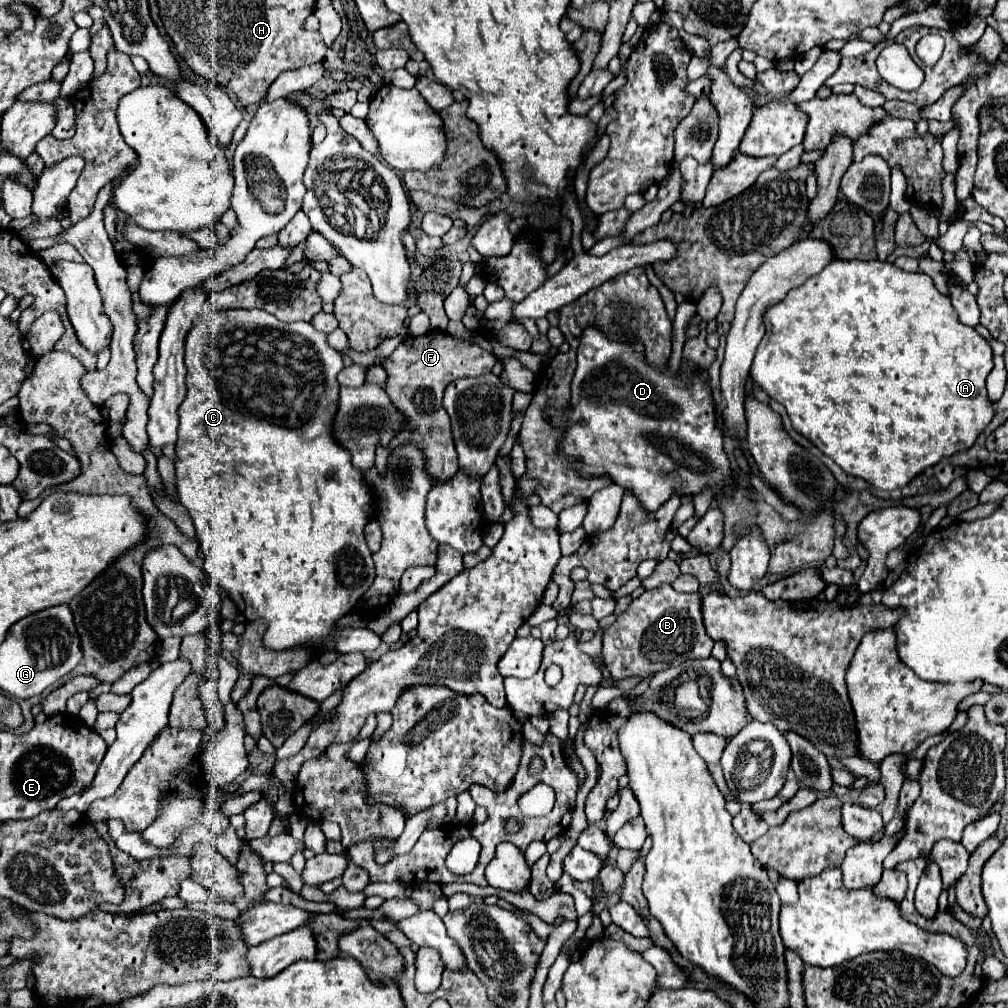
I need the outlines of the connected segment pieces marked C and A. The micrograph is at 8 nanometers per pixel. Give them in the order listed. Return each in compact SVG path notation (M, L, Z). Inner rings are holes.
M226 309L226 311L206 311L194 323L186 337L186 399L178 407L180 427L178 427L178 443L176 443L176 481L178 481L178 495L180 503L188 509L200 551L204 553L204 571L216 579L236 607L244 613L246 619L266 619L268 629L264 635L266 647L270 649L290 649L296 645L322 649L324 641L328 639L330 629L334 623L352 611L356 601L364 595L374 579L374 561L372 553L366 547L364 527L374 515L374 501L370 489L362 477L362 471L352 465L352 453L346 451L332 435L332 417L338 411L338 381L336 375L344 369L342 355L332 349L326 341L326 333L316 331L312 323L296 321L296 323L282 323L268 311L260 309ZM274 367L286 367L286 377L282 373L274 373Z
M832 259L832 263L828 263L822 269L822 273L810 277L804 285L792 289L784 297L784 301L770 307L764 313L764 325L766 325L766 335L758 347L758 353L749 372L752 381L760 389L764 389L774 401L786 407L792 427L800 435L812 441L824 455L836 461L848 475L862 477L866 479L868 485L874 485L876 489L888 489L888 491L900 489L906 483L910 483L918 473L922 473L926 467L936 465L942 457L950 457L958 451L968 449L994 417L992 403L986 395L986 377L994 365L992 349L988 341L982 335L978 335L974 327L962 325L958 315L954 315L954 307L950 299L934 287L930 275L926 273L908 273L892 263L882 263L882 261Z

